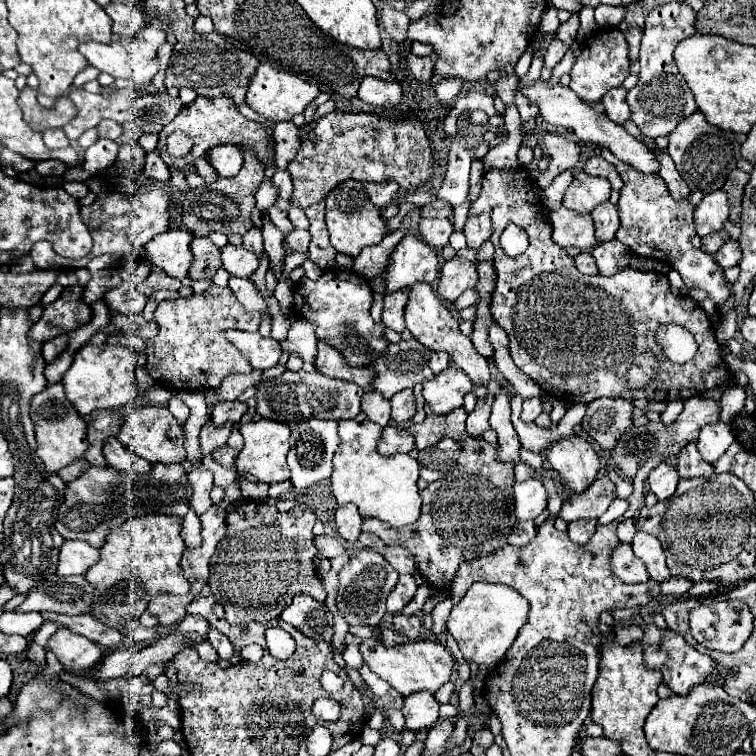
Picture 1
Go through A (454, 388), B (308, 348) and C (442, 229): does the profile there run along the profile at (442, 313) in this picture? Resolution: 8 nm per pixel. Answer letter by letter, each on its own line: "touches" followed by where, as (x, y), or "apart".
A: touches (464, 372)
B: apart
C: apart

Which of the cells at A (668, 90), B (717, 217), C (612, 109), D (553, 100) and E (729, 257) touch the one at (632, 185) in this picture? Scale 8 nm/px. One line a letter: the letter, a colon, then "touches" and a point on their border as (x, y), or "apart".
A: apart
B: touches (693, 221)
C: apart
D: touches (627, 164)
E: touches (717, 262)

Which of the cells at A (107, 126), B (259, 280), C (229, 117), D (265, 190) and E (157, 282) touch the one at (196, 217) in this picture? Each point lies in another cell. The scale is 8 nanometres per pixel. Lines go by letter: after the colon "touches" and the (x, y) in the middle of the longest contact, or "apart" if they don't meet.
A: apart
B: apart
C: touches (256, 156)
D: touches (256, 191)
E: apart

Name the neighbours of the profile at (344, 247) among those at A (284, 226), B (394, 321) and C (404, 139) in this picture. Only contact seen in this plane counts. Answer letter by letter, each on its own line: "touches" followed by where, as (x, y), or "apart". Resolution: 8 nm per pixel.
A: apart
B: apart
C: touches (340, 183)

